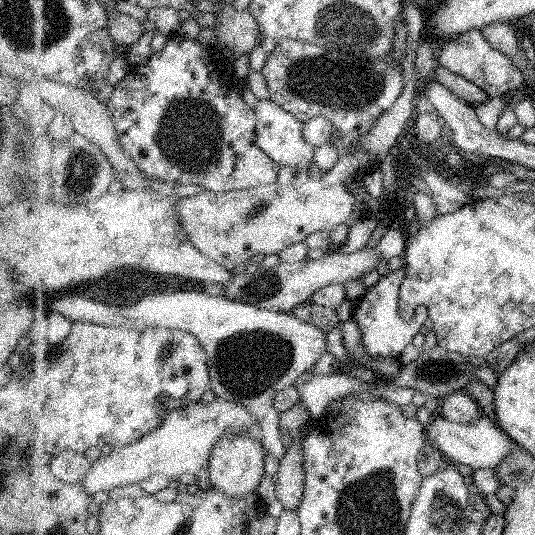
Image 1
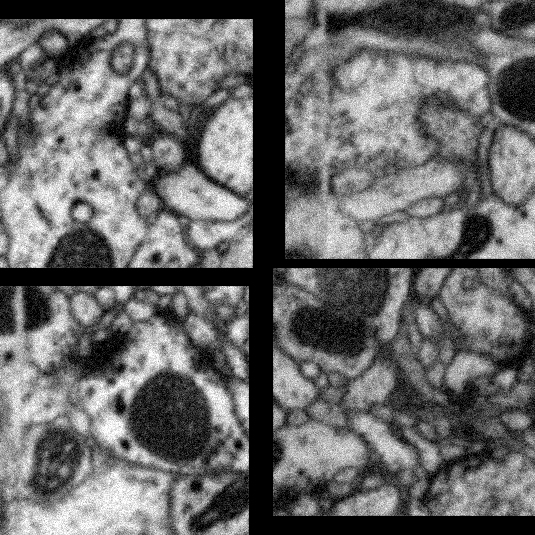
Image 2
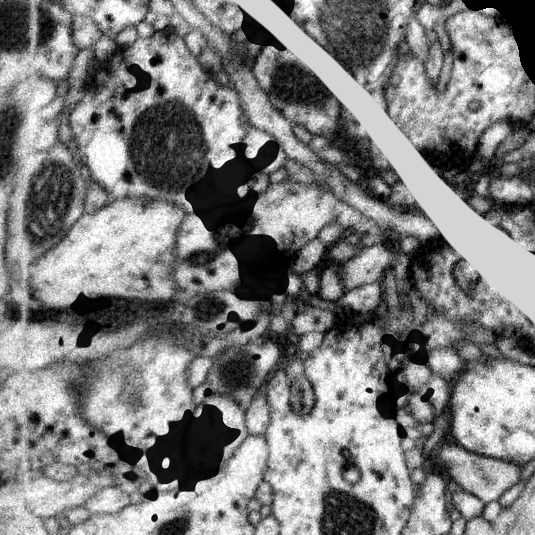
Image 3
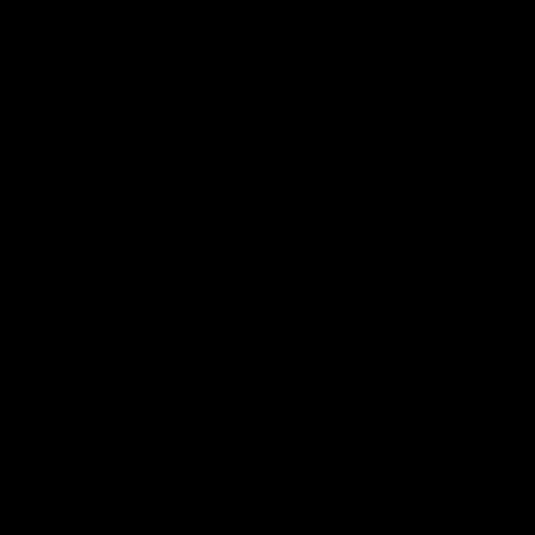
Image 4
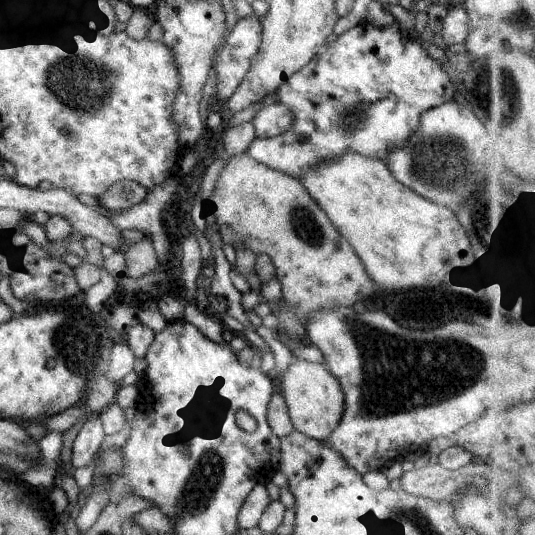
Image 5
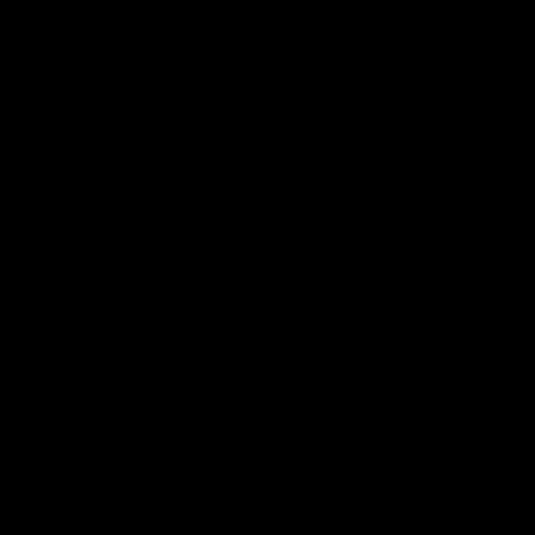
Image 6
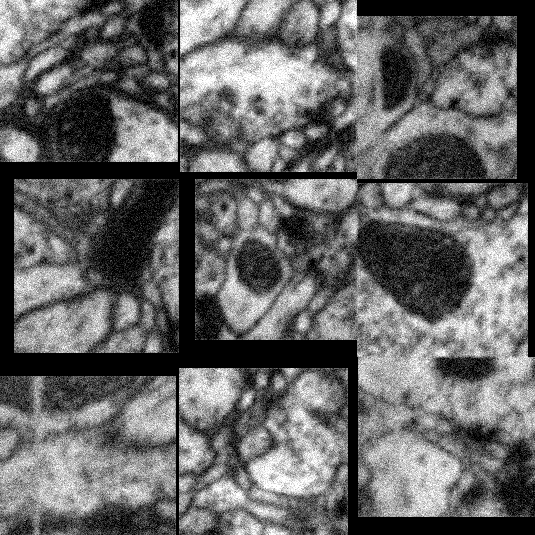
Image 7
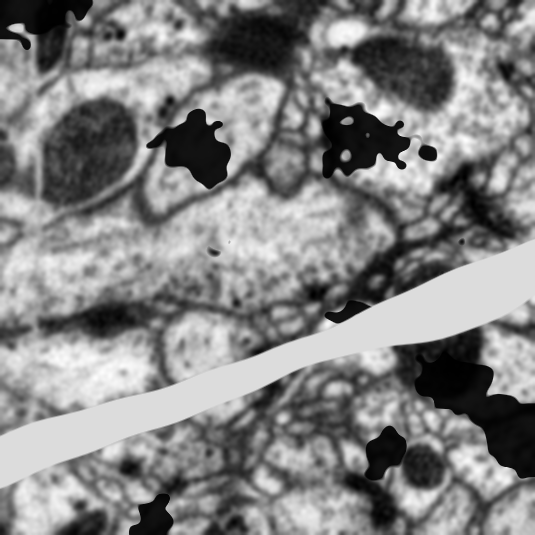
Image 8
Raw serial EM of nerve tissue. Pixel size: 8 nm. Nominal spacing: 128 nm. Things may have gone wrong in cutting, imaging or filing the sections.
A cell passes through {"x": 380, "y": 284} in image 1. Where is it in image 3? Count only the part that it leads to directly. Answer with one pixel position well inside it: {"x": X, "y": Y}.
{"x": 341, "y": 528}

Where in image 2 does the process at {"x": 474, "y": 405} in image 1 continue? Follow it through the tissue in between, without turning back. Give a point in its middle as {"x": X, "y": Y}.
{"x": 170, "y": 154}

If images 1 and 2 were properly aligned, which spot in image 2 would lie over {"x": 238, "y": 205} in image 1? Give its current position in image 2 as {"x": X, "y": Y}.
{"x": 219, "y": 491}

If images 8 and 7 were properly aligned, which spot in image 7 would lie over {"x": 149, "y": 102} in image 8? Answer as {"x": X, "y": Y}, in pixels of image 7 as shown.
{"x": 499, "y": 148}

